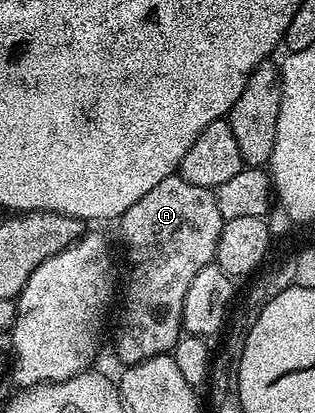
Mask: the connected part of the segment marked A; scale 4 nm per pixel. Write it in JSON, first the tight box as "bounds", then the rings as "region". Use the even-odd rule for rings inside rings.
{"bounds":[115,174,225,365],"region":[[[178,174],[165,178],[161,182],[157,182],[157,186],[153,186],[153,190],[149,190],[149,194],[145,194],[138,202],[133,202],[133,206],[129,206],[129,210],[125,210],[125,214],[119,217],[117,227],[119,227],[119,236],[123,239],[123,248],[127,251],[127,285],[122,285],[121,296],[123,292],[123,305],[119,308],[119,317],[115,320],[115,356],[120,360],[120,365],[136,364],[142,360],[148,360],[154,356],[166,356],[175,347],[175,343],[179,341],[183,332],[183,302],[185,293],[189,290],[193,277],[202,270],[207,264],[212,263],[215,258],[215,250],[217,242],[221,236],[225,221],[221,218],[221,210],[217,210],[217,198],[214,191],[205,186],[193,186],[193,182],[185,182]]]}

